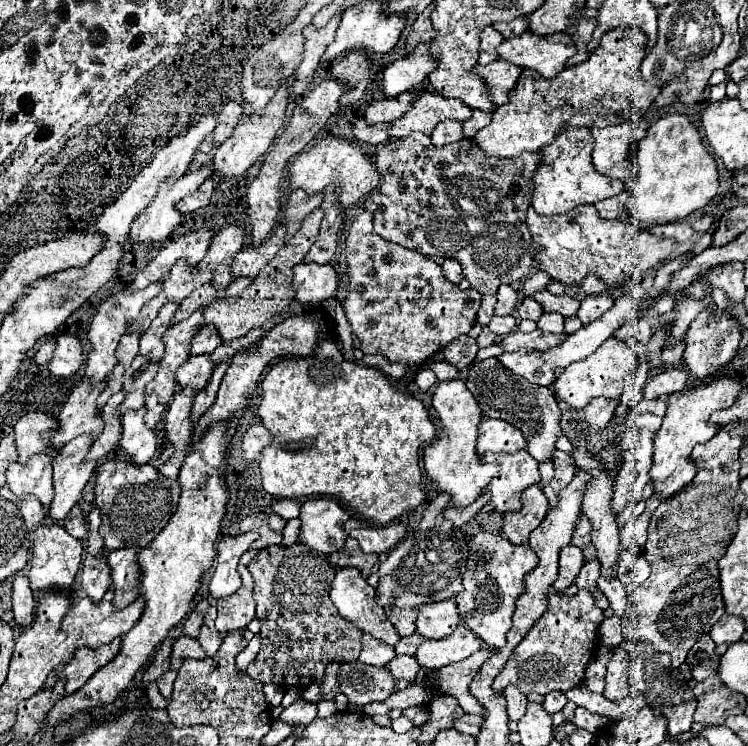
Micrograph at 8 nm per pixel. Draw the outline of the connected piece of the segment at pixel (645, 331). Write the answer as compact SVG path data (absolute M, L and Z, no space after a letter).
M635 319L635 321L627 321L627 325L619 327L615 331L617 339L635 339L639 343L647 343L651 337L651 327L645 319Z

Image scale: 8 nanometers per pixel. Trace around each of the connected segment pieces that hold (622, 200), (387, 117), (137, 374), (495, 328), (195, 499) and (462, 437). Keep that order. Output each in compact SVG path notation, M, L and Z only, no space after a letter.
M625 187L619 195L599 201L599 203L595 203L595 207L603 219L617 219L627 209L629 199L631 199L631 193L627 193L627 187Z
M411 91L411 93L401 93L399 97L393 97L393 99L383 99L383 101L375 101L367 107L365 111L365 121L369 125L375 125L375 123L391 123L399 117L403 117L403 113L407 113L413 105L413 101L419 97L419 93Z
M143 355L135 357L123 377L123 389L127 391L127 399L121 403L121 413L127 409L141 409L145 405L145 385L155 377L155 373L157 361L151 361Z
M505 315L505 317L493 317L489 323L489 329L497 335L509 335L517 325L517 319L513 315Z
M223 421L213 423L201 435L201 441L191 445L191 451L185 457L179 473L179 483L181 483L179 507L175 515L169 519L169 523L165 525L165 529L137 557L143 569L143 581L139 589L139 595L145 597L143 617L135 623L135 627L127 635L123 635L123 647L111 663L101 667L97 673L93 673L93 677L79 691L55 703L45 723L45 729L93 705L115 701L117 695L131 683L137 669L141 669L147 663L155 647L167 637L173 625L177 625L187 615L189 605L201 587L201 577L207 573L207 569L215 559L215 539L229 501L229 487L221 475L225 453L227 453L227 423Z
M463 379L439 381L433 393L433 407L441 419L443 433L423 449L423 461L429 481L439 493L451 495L449 505L465 507L477 499L477 495L489 485L489 481L497 475L499 465L495 463L481 463L477 455L477 425L483 419L483 411L479 411L479 403L465 387Z

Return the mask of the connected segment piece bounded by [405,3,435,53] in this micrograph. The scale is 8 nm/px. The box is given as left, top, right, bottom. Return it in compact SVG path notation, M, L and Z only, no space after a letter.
M431 3L423 13L419 13L419 17L415 19L415 23L411 25L411 33L409 33L407 47L405 47L407 53L411 53L411 51L415 49L415 45L421 43L421 41L433 41L433 37L435 37L435 29L433 29L431 19L429 19L429 15L431 15L433 9L435 9L435 5Z

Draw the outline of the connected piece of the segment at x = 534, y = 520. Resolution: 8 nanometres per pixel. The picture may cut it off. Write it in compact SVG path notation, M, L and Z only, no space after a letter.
M537 485L525 489L521 499L523 509L517 513L503 513L503 527L501 527L505 537L515 545L529 541L531 531L543 523L543 517L547 515L549 509L547 497Z

